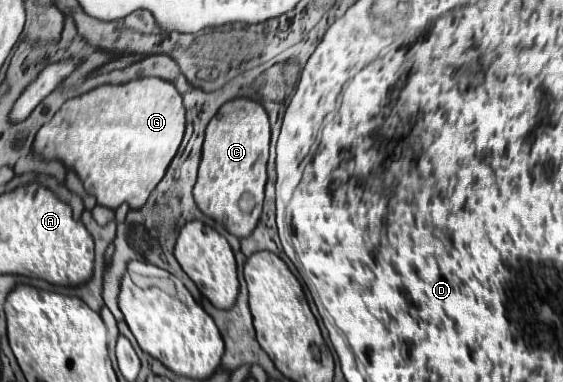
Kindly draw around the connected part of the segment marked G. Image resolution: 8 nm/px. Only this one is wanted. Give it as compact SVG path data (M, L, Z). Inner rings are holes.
M141 78L121 86L105 84L83 96L67 100L51 118L51 122L47 122L37 132L33 152L41 152L41 156L47 160L57 158L67 168L75 170L85 190L97 198L97 204L115 210L119 204L127 202L131 210L139 210L145 206L149 194L165 176L165 170L183 140L183 132L185 106L177 88L161 78Z

